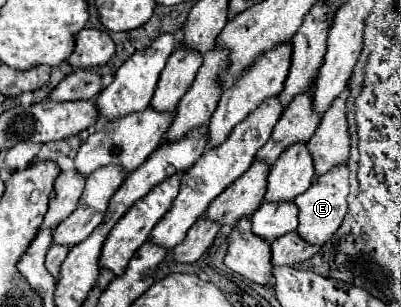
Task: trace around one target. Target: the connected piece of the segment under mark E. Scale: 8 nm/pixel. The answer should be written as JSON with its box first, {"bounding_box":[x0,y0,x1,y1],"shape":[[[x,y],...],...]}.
{"bounding_box":[294,166,348,246],"shape":[[[348,166],[342,168],[332,168],[330,172],[326,172],[326,176],[316,178],[314,184],[308,188],[308,192],[304,192],[302,196],[298,196],[298,200],[294,200],[300,214],[300,224],[298,224],[298,236],[314,246],[322,246],[324,242],[330,240],[330,236],[334,236],[334,232],[340,228],[346,212],[348,212]]]}

